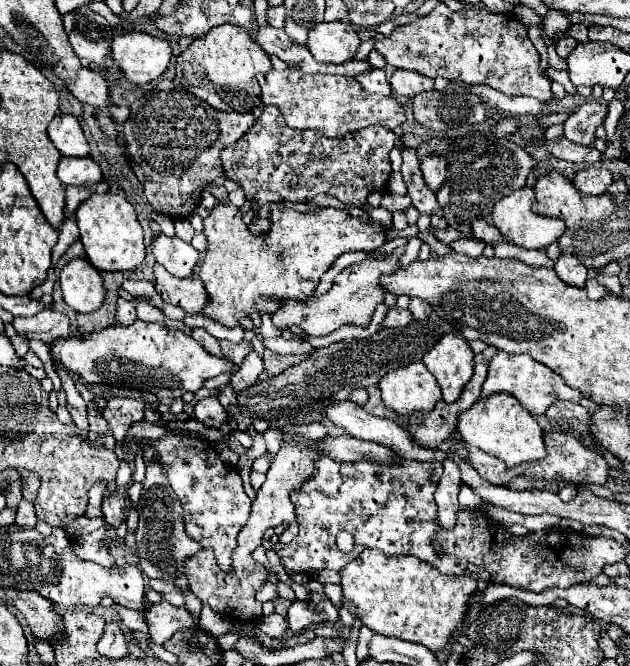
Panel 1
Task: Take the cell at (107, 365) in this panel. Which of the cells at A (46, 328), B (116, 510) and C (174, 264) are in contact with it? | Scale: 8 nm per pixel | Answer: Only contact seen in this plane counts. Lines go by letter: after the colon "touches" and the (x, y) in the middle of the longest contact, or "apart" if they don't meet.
A: touches (58, 338)
B: apart
C: apart

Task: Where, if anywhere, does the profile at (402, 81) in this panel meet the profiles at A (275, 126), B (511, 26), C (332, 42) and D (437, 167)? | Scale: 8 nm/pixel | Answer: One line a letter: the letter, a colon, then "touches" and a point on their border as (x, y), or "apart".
A: apart
B: touches (416, 71)
C: apart
D: apart

